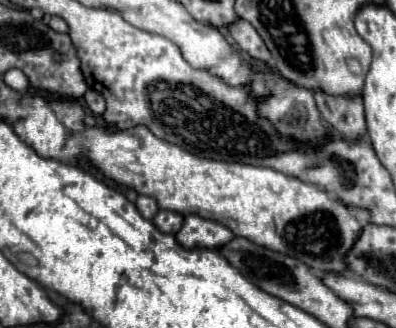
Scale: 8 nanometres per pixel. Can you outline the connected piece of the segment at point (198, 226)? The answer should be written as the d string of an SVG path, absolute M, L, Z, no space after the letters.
M187 215L181 231L175 237L183 247L189 247L189 249L195 249L195 247L219 249L231 239L235 239L229 227L211 219L203 219L199 215Z

